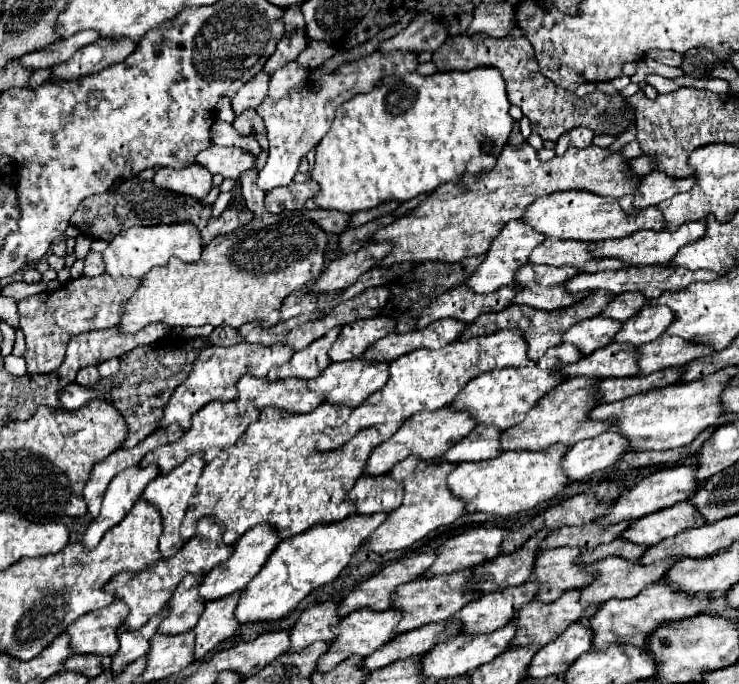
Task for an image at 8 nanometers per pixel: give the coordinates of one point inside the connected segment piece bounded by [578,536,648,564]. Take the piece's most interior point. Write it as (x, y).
(621, 547)

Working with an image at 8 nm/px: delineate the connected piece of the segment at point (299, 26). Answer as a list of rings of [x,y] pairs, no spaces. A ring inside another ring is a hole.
[[[292,6],[286,10],[284,14],[284,26],[286,26],[286,34],[294,32],[294,30],[304,30],[304,18],[300,12],[300,6]]]

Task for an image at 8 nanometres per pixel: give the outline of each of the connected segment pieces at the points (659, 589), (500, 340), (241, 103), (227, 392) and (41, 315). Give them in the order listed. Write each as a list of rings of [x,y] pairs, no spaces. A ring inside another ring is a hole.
[[[654,582],[644,588],[638,596],[626,600],[608,600],[604,602],[596,614],[590,618],[590,628],[594,630],[594,648],[606,648],[610,644],[634,644],[644,646],[646,638],[660,626],[670,622],[678,622],[684,618],[692,618],[702,614],[714,598],[710,594],[686,594],[672,582]]]
[[[500,330],[488,336],[476,336],[466,342],[452,342],[440,350],[416,350],[390,362],[390,378],[384,388],[374,392],[364,404],[352,410],[346,428],[350,434],[388,422],[392,416],[410,418],[418,412],[434,412],[446,406],[468,380],[494,368],[526,366],[526,342],[518,330]]]
[[[258,72],[252,80],[248,80],[238,92],[236,96],[230,100],[232,104],[232,112],[238,116],[242,114],[244,110],[256,110],[264,98],[266,98],[266,92],[268,92],[268,80],[270,76],[266,72]]]
[[[236,344],[236,346],[228,346],[228,348],[206,346],[206,348],[202,348],[202,352],[196,358],[188,378],[168,398],[168,402],[164,406],[162,420],[158,424],[158,430],[168,428],[170,424],[178,424],[182,430],[188,430],[192,414],[198,412],[208,402],[214,402],[214,400],[230,402],[230,400],[234,400],[234,394],[236,394],[234,382],[238,382],[240,376],[250,374],[250,376],[262,378],[262,376],[268,374],[268,370],[272,366],[282,366],[290,356],[292,356],[290,350],[286,350],[286,346],[282,346],[282,344],[274,344],[274,346],[268,346],[268,348],[262,346],[262,344]]]
[[[100,274],[94,278],[80,276],[76,280],[68,280],[58,290],[46,290],[42,294],[28,296],[18,302],[20,328],[26,338],[24,360],[28,364],[30,374],[46,374],[56,370],[64,362],[66,342],[82,332],[114,328],[118,324],[120,304],[130,298],[130,294],[138,288],[138,278],[122,276],[112,278],[110,274]]]

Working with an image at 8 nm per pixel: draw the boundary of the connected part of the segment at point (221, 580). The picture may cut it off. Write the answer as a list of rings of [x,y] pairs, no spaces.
[[[254,526],[254,530],[246,532],[236,544],[234,544],[234,552],[228,560],[220,562],[216,568],[212,568],[202,584],[198,586],[198,594],[204,602],[210,602],[210,600],[218,600],[218,598],[224,598],[224,596],[230,596],[238,590],[242,590],[258,572],[260,568],[264,566],[264,562],[268,560],[268,556],[272,554],[272,550],[278,546],[278,538],[274,538],[274,530],[270,530],[268,526]]]

